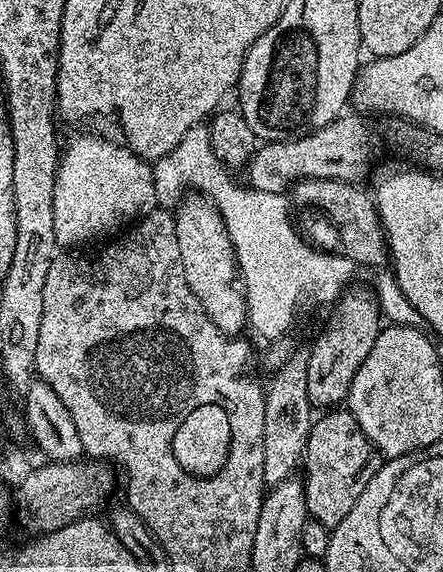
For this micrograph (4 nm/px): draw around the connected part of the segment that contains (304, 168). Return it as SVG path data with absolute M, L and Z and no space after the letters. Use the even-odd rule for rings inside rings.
M343 114L324 125L318 131L305 135L299 139L289 139L283 143L263 142L250 158L248 172L250 171L249 186L264 193L283 193L300 179L339 179L345 183L357 184L370 171L370 158L374 155L374 135L370 127L358 115Z

